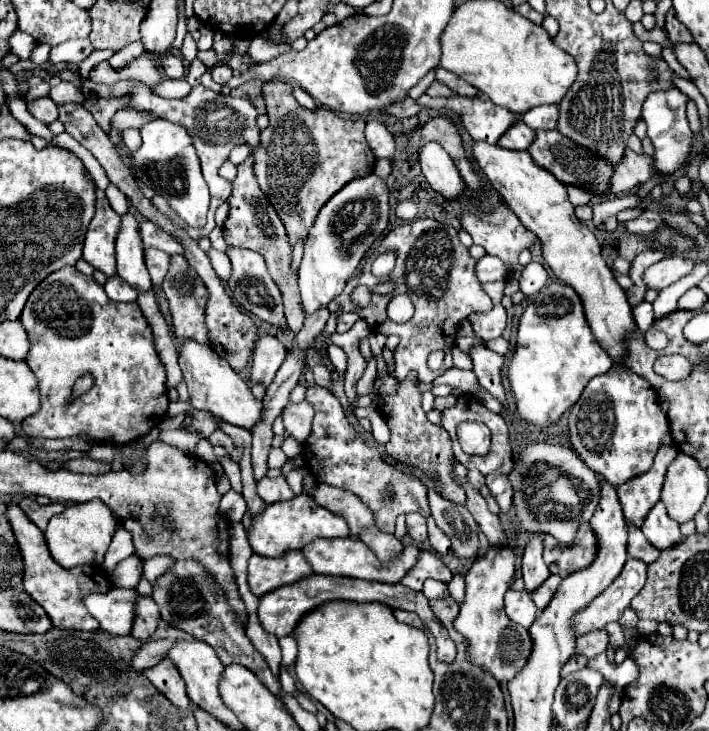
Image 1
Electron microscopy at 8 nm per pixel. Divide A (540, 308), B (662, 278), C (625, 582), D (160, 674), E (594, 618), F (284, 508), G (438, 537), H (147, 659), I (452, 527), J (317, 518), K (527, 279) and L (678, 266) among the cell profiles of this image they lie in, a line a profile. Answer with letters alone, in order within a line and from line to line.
A
B L
C E
D
F J
G
H
I
K

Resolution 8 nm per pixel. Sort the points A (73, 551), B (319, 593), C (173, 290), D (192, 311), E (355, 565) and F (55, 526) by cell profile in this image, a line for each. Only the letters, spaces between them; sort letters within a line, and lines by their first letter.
A F
B
C D
E

